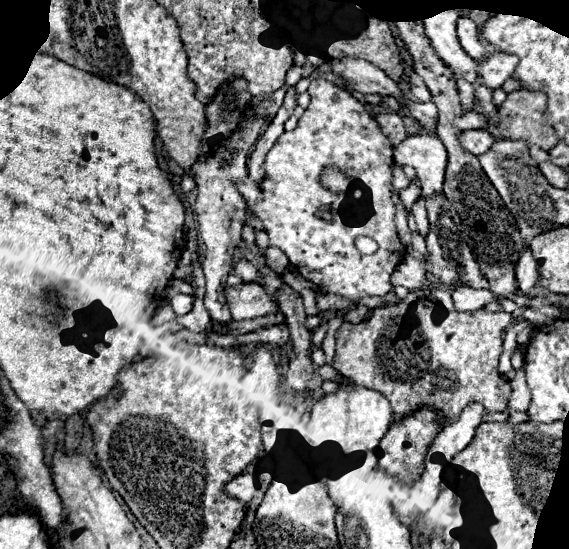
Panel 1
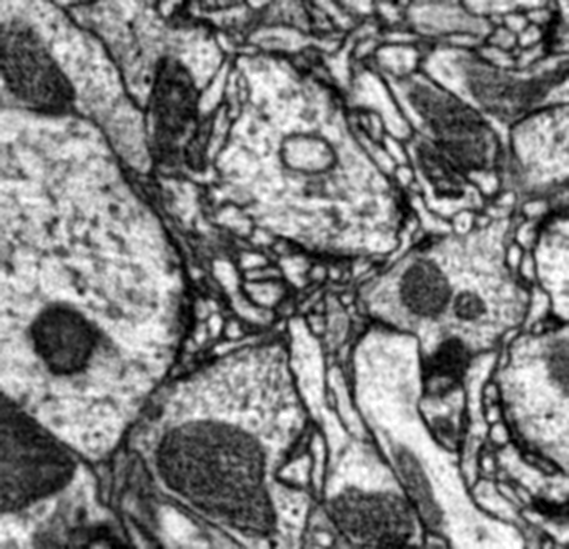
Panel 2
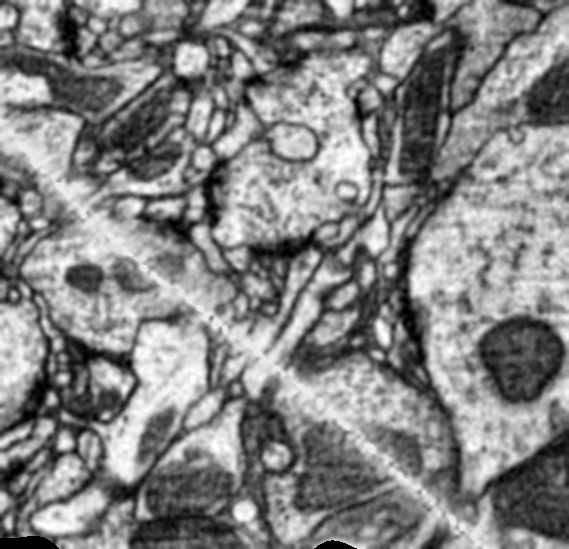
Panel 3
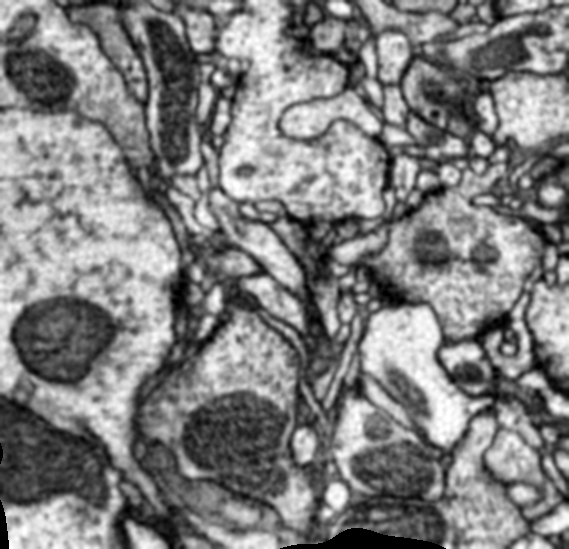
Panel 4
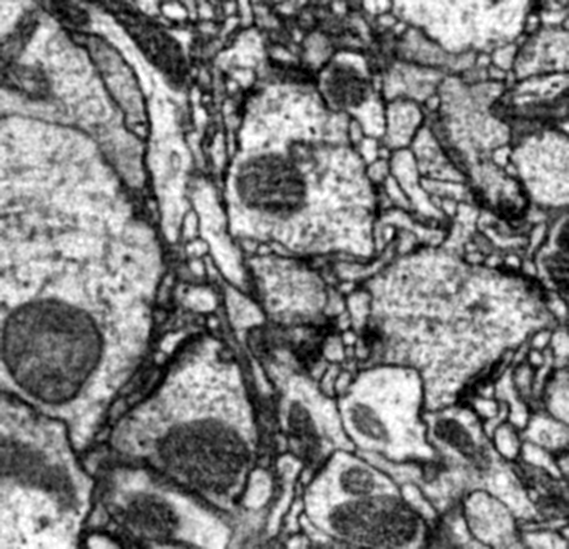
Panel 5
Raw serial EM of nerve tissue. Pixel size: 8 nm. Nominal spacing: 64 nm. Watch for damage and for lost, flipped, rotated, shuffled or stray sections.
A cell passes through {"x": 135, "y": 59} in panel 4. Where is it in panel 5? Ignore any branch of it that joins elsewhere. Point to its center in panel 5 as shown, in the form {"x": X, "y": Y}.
{"x": 120, "y": 79}

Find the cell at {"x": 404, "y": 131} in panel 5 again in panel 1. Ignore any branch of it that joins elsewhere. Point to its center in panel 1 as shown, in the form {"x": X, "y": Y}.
{"x": 478, "y": 142}

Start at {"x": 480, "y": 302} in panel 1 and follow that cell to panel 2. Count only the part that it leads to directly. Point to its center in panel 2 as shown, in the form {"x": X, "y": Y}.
{"x": 463, "y": 223}

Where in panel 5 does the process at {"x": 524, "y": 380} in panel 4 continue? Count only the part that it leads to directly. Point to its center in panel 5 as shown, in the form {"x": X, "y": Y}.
{"x": 542, "y": 430}

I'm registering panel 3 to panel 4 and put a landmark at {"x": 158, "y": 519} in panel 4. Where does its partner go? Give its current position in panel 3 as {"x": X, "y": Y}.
{"x": 435, "y": 528}

